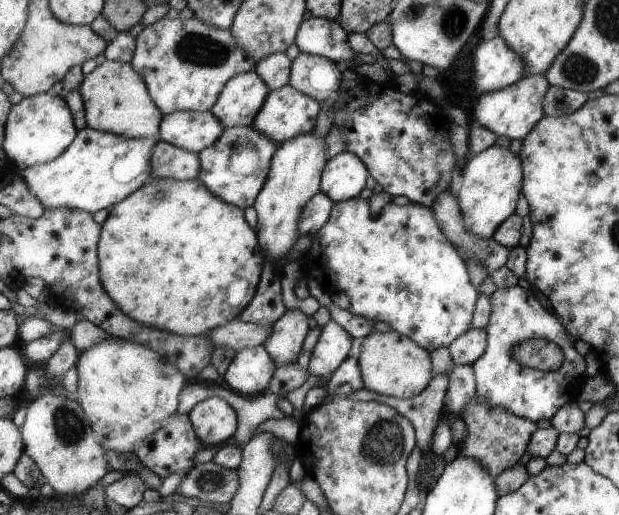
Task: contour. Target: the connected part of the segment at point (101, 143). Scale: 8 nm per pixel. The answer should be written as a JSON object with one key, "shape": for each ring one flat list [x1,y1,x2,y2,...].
{"shape":[[87,127,80,130,75,142,57,160,32,166,19,174,45,207,79,209,96,214,102,209,112,210,151,179,151,153,159,141,158,133,128,139]]}

